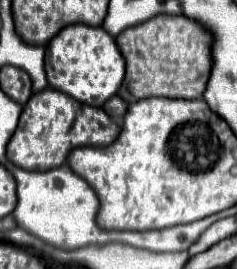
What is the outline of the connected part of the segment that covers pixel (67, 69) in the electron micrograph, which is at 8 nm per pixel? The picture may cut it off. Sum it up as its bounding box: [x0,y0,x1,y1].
[45,24,125,106]

